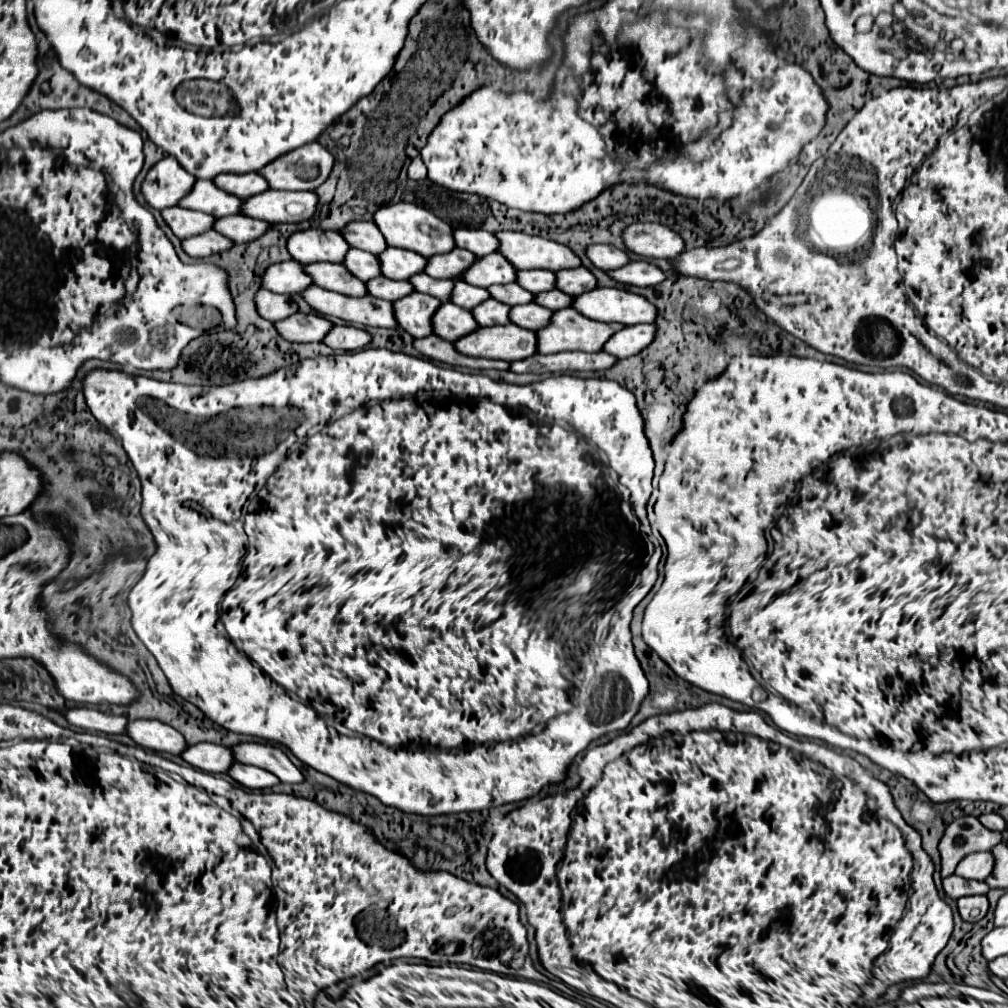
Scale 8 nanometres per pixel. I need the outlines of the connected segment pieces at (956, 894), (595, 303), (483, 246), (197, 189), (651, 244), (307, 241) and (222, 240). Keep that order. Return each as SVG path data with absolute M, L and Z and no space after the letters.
M956 874L948 876L942 880L942 886L944 886L944 892L946 896L958 900L962 896L974 896L974 894L988 894L988 884L986 882L978 882L978 880L964 880Z
M594 288L574 300L574 308L598 322L618 322L626 326L654 322L658 308L640 294L620 288Z
M458 228L454 232L456 238L456 246L470 250L470 252L498 252L500 250L500 242L496 238L496 234L488 232L488 230L474 230L474 228Z
M198 180L194 184L194 190L178 202L182 208L194 208L200 212L214 214L216 218L230 216L230 214L242 214L242 204L244 200L218 188L212 180Z
M658 222L630 224L626 228L624 242L630 252L644 258L678 258L684 252L682 236Z
M302 230L288 240L288 252L292 258L336 258L336 260L312 260L312 262L344 262L350 244L340 232L330 230Z
M208 230L204 234L192 236L190 240L184 240L182 246L184 246L184 252L188 256L192 256L192 258L206 258L210 254L230 250L234 246L234 242L230 238L226 238L226 236L222 236L216 230Z

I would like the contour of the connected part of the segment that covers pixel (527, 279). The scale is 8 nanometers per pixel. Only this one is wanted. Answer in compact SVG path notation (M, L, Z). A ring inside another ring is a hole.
M520 270L518 284L532 294L550 292L556 288L556 274L552 270Z

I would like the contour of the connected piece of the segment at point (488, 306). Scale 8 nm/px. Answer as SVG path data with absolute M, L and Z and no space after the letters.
M494 298L482 302L482 306L478 306L478 310L472 310L472 312L478 318L480 326L496 326L496 324L510 322L510 306Z

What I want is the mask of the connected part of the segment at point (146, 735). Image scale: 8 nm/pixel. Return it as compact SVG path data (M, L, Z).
M134 720L130 722L130 734L136 744L154 752L168 752L180 756L186 750L184 736L168 724L158 720Z

